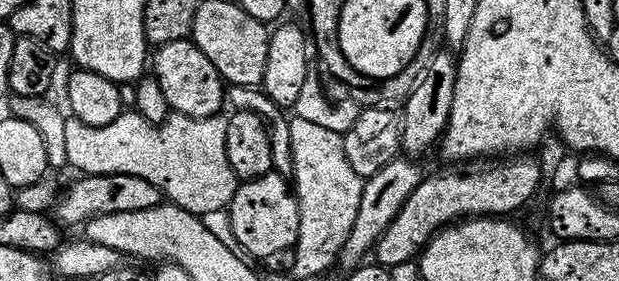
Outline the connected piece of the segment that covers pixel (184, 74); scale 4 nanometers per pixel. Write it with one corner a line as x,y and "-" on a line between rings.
176,39
172,43
164,43
157,46
152,53
152,76
156,83
160,83
160,92
164,94
164,99
168,99
168,107
176,113
183,113
186,116
194,117
216,117
223,112
223,107
227,104
227,84
223,81
220,71
212,67
208,55
196,47
193,40

